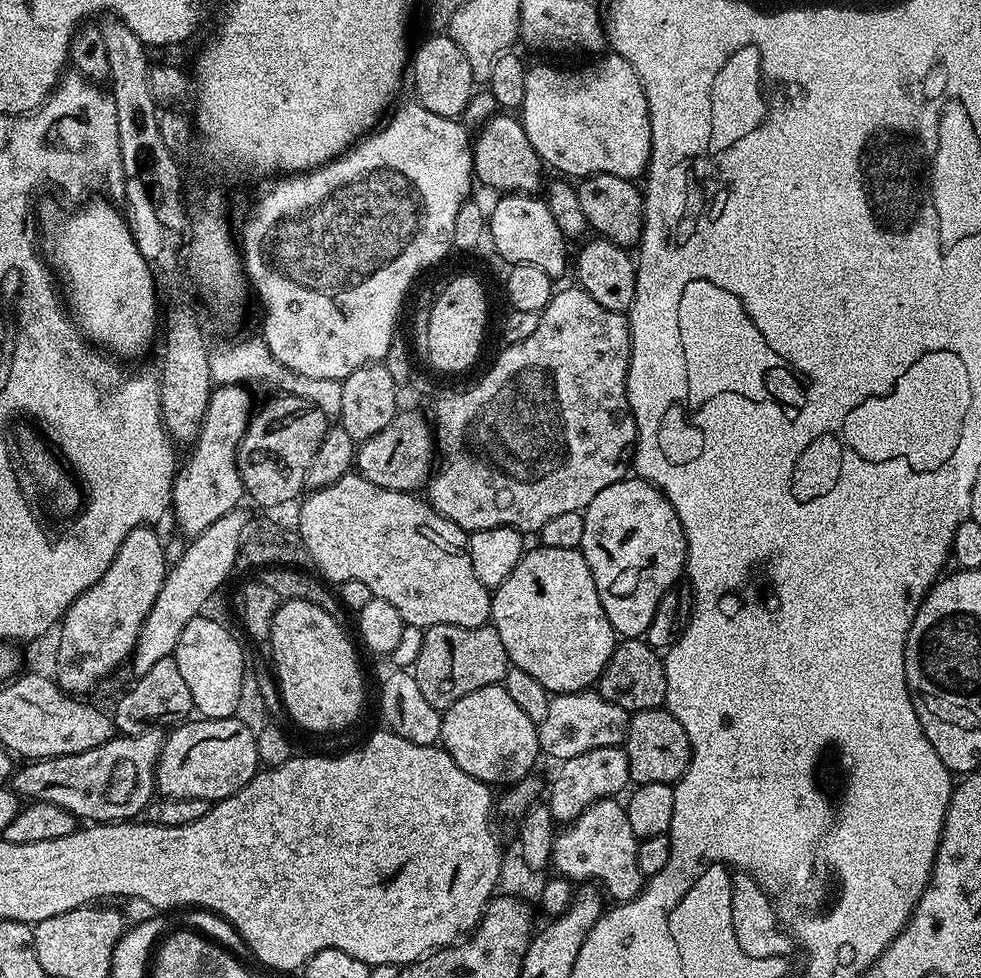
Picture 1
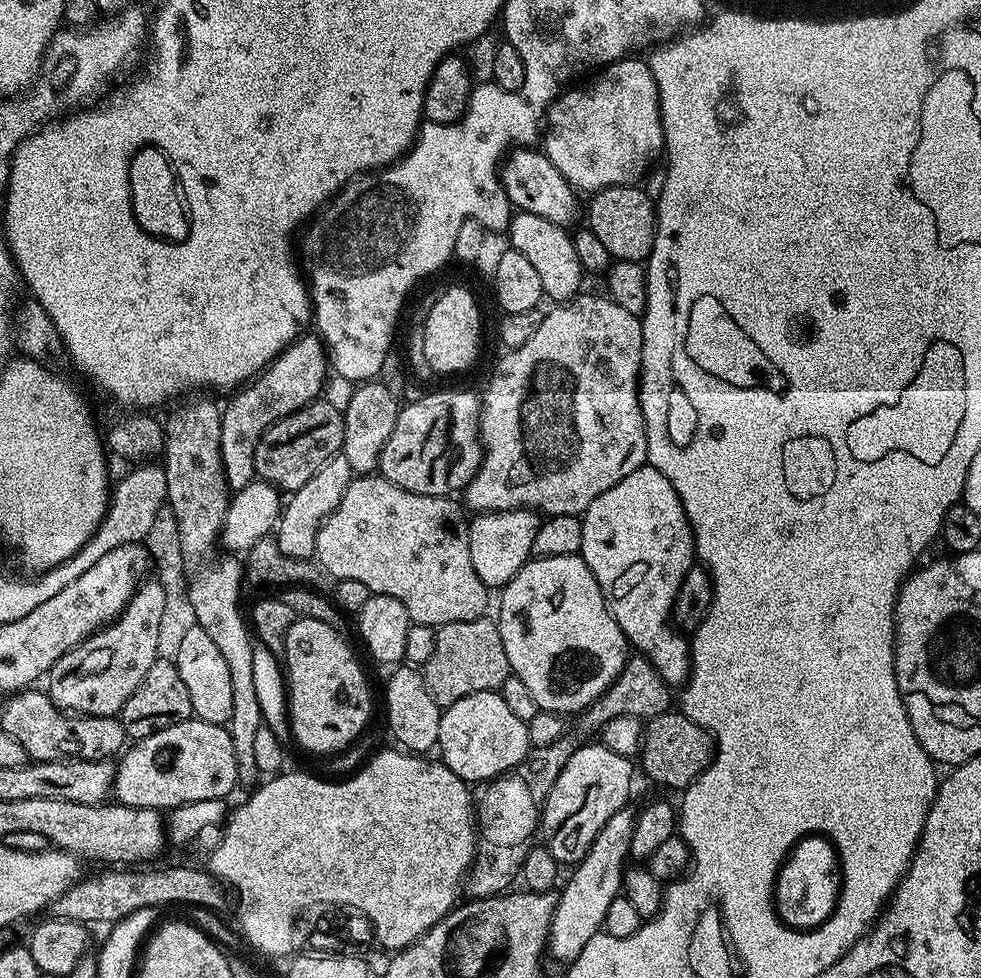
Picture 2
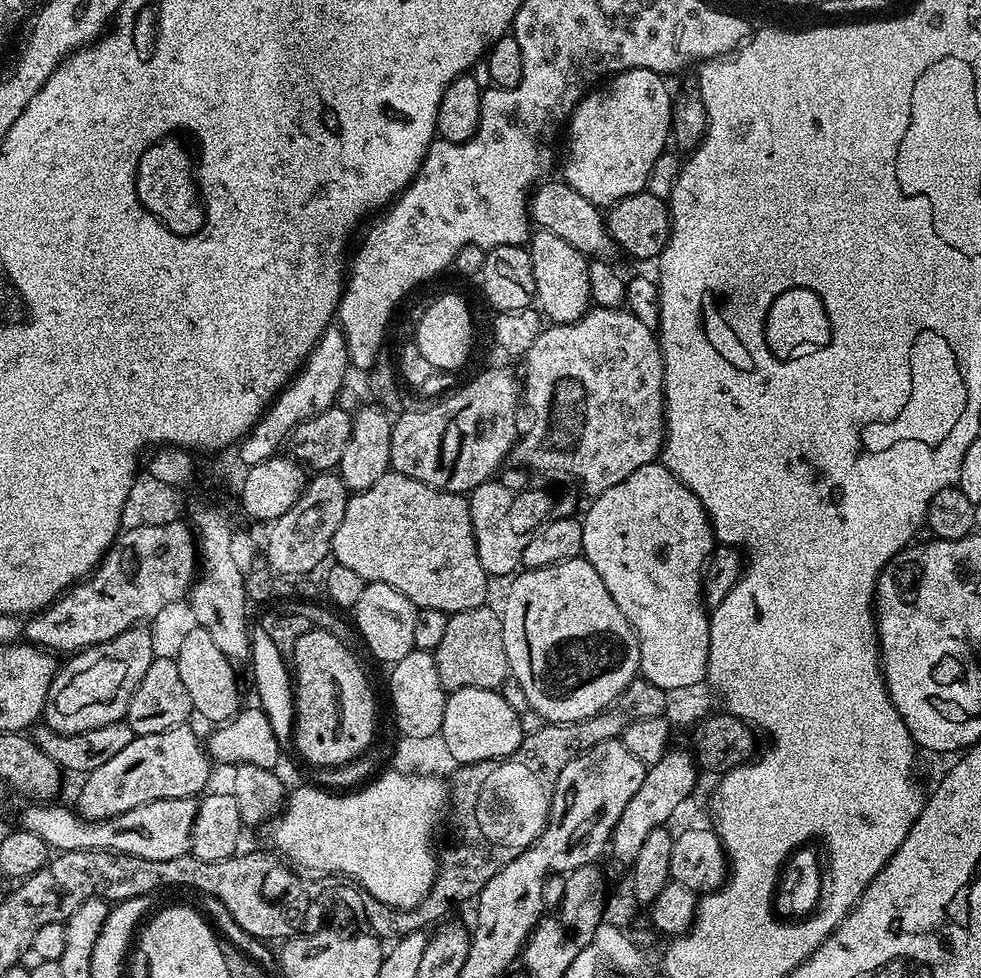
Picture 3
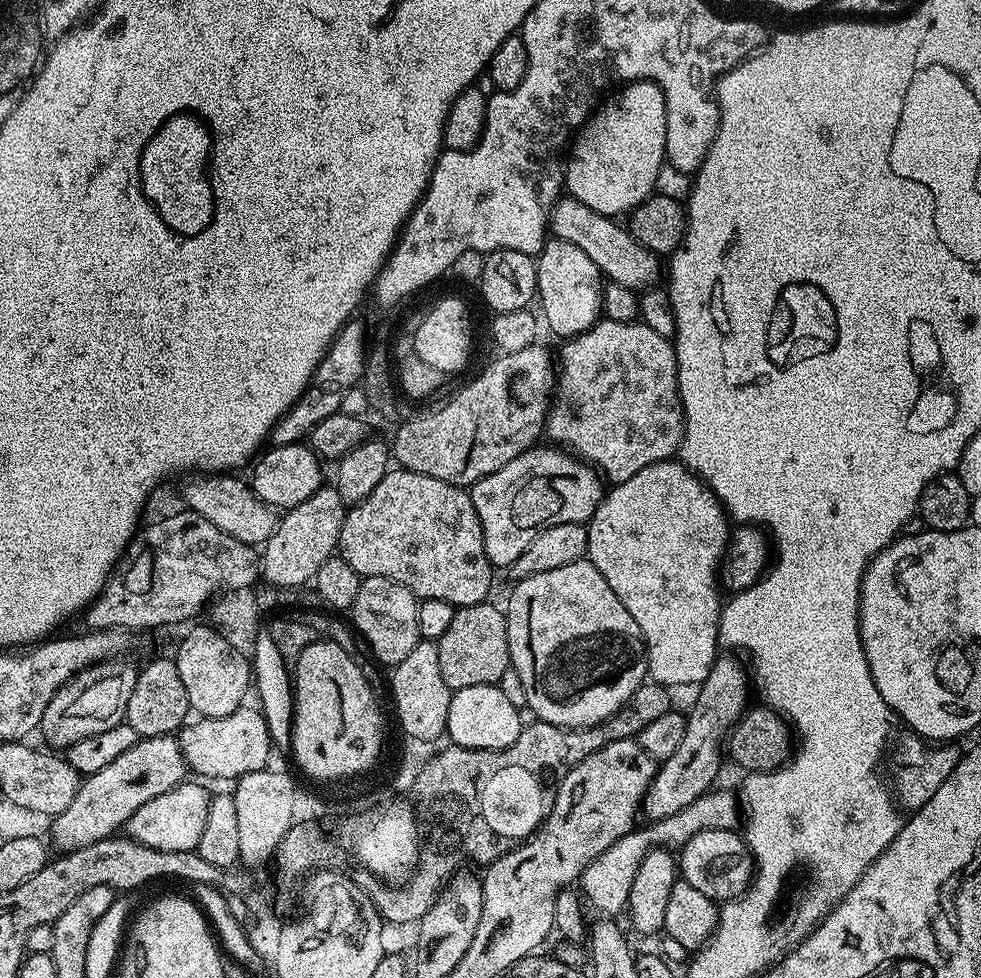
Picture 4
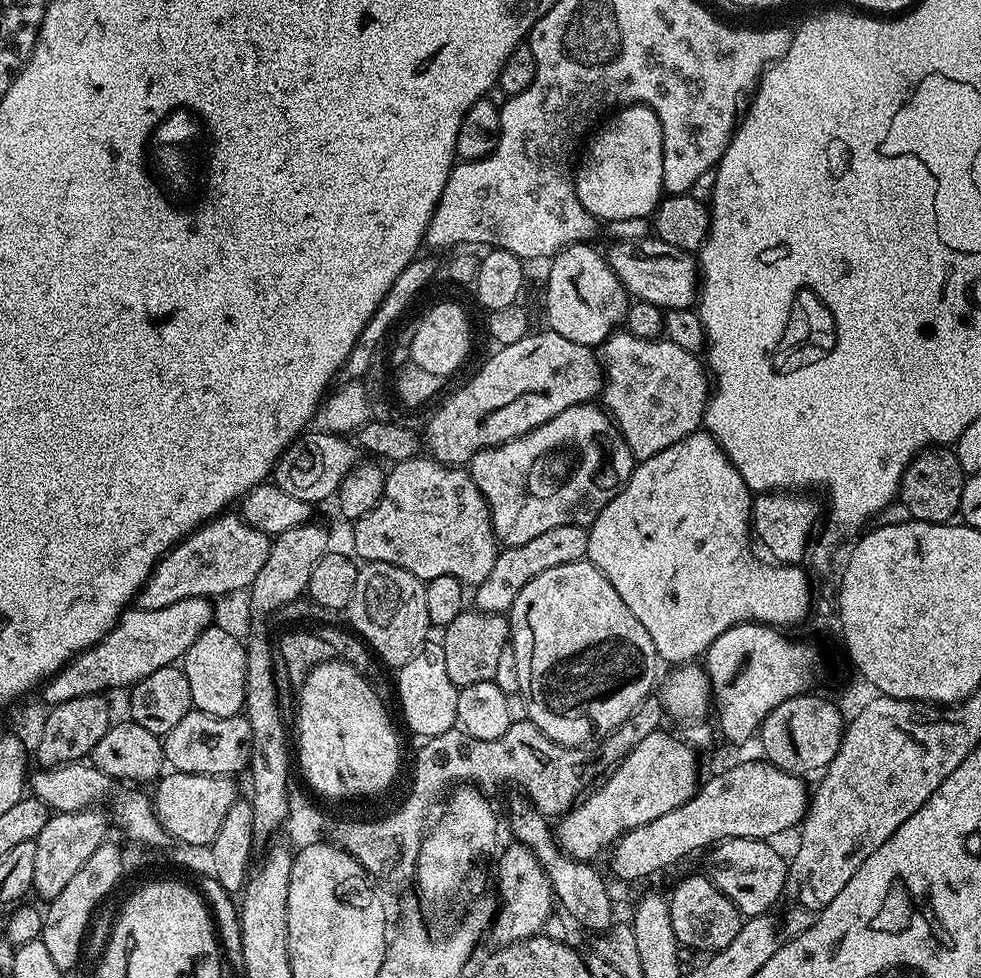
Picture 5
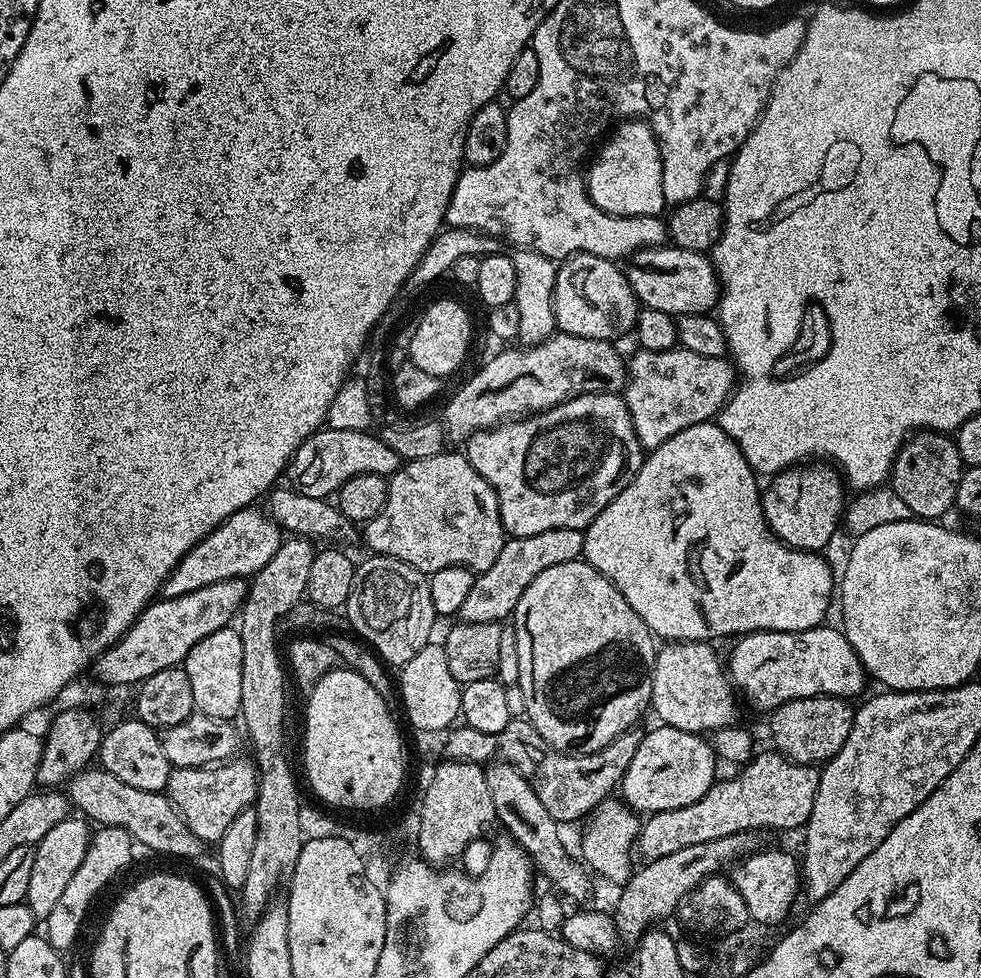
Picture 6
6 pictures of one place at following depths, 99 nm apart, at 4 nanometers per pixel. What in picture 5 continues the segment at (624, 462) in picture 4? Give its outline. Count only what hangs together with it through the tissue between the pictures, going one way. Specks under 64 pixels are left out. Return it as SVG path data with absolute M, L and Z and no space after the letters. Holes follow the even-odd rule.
M617 330L608 337L608 403L615 409L621 428L624 428L626 446L637 461L666 450L666 446L674 446L674 442L686 438L701 427L704 407L708 404L710 395L710 382L701 359L700 362L698 359L697 353L682 350L682 346L674 346L674 342L663 338L647 340L638 338L627 330Z

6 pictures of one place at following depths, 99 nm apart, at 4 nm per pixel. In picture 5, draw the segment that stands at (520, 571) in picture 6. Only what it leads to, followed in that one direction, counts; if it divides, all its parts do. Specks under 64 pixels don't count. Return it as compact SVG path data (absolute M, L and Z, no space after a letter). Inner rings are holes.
M567 524L566 526L554 526L546 530L546 534L538 534L538 538L530 538L522 546L504 548L494 562L494 570L486 578L486 582L475 585L475 607L481 612L507 613L514 606L514 598L522 594L522 586L542 570L554 570L554 566L562 566L566 562L578 562L585 559L588 554L588 528L583 524Z

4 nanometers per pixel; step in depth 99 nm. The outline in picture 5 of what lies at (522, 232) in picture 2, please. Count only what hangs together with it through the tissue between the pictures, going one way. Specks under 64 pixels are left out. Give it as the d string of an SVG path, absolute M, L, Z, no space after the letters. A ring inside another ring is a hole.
M587 242L567 244L561 248L555 256L551 257L552 265L546 281L548 289L544 292L544 312L548 315L547 327L551 331L562 334L562 338L570 338L570 341L589 341L600 343L607 340L613 332L621 327L622 321L627 315L630 297L624 291L620 280L614 274L614 270L608 265L607 259L600 256Z

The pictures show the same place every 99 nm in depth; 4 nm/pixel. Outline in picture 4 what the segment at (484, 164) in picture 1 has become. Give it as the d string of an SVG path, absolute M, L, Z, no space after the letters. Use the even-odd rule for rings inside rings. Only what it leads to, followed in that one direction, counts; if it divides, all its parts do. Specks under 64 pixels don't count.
M571 198L557 200L552 210L550 232L555 239L578 246L578 250L582 250L582 254L586 254L586 258L590 258L590 262L594 262L594 266L598 266L600 273L611 283L633 290L652 290L657 287L655 284L660 280L661 257L636 241L625 225L623 228L620 222L582 206L582 202Z

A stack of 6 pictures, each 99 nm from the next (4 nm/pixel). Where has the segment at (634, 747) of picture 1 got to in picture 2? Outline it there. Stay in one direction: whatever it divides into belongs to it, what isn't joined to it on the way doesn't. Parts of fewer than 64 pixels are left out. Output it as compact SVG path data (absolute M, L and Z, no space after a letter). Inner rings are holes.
M669 710L647 721L644 729L644 742L640 745L639 763L644 763L644 772L656 784L665 784L668 788L683 790L697 780L707 770L716 754L716 741L711 732L694 723L679 710Z

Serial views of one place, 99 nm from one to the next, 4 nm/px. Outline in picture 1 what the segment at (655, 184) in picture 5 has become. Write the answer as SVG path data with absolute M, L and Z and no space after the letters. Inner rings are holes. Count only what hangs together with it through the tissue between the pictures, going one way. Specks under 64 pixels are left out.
M604 54L593 64L581 68L555 68L552 64L532 64L526 74L526 98L522 109L522 123L530 146L545 165L557 168L556 172L568 178L587 178L598 174L618 174L618 178L635 181L648 170L652 153L650 110L646 102L640 76L615 54Z

